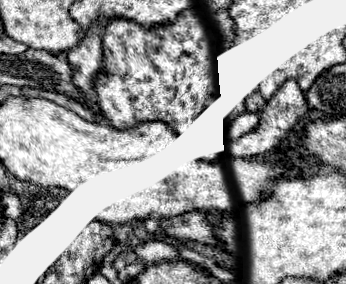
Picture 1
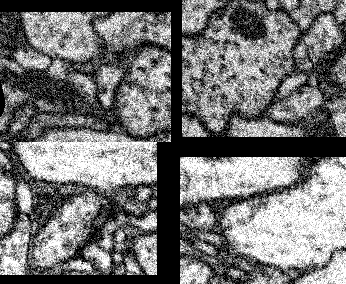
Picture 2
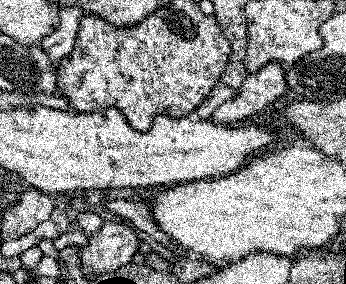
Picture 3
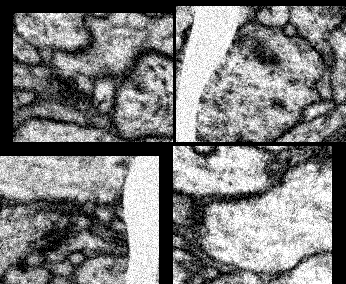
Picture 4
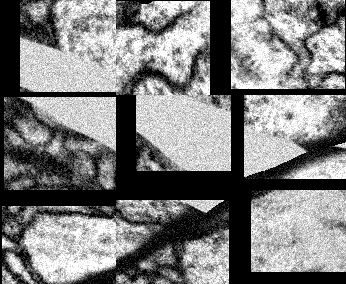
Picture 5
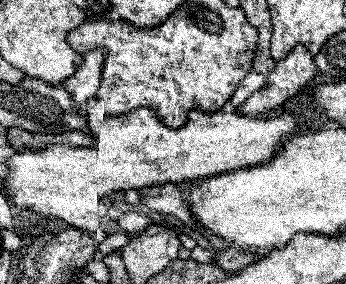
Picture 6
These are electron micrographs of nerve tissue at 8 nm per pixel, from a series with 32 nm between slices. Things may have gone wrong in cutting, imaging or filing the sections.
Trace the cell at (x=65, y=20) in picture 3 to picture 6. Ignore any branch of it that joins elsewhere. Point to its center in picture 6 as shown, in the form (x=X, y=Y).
(x=84, y=85)

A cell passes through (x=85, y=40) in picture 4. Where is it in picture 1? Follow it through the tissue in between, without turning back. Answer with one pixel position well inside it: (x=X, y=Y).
(x=37, y=4)

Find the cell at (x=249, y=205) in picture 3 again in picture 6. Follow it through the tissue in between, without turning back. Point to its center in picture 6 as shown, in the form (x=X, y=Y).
(x=320, y=183)

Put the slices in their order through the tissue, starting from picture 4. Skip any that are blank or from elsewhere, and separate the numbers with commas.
4, 5, 2, 1, 6, 3

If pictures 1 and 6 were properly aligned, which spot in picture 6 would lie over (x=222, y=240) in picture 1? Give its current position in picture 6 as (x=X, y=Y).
(x=185, y=207)

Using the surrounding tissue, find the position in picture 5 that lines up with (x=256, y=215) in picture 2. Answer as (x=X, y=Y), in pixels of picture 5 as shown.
(x=216, y=250)

